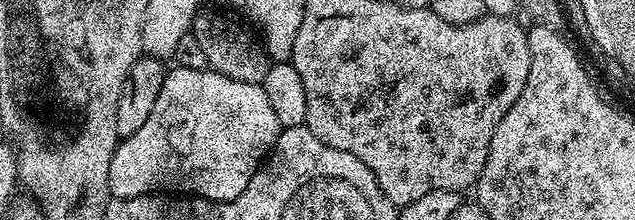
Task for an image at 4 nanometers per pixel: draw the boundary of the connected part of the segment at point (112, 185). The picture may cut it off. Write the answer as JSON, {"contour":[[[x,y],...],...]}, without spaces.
{"contour":[[[172,66],[163,76],[161,93],[157,93],[157,101],[153,105],[153,113],[145,120],[145,125],[137,129],[128,139],[122,140],[113,153],[113,161],[109,161],[109,189],[116,199],[128,199],[129,197],[141,197],[152,193],[182,193],[187,197],[198,197],[200,199],[213,199],[222,201],[225,199],[236,199],[245,193],[249,181],[257,174],[261,164],[271,153],[281,128],[277,116],[273,114],[269,97],[265,97],[265,89],[257,83],[246,83],[245,81],[233,81],[233,77],[225,77],[221,73],[210,69],[198,71],[179,66]]]}

